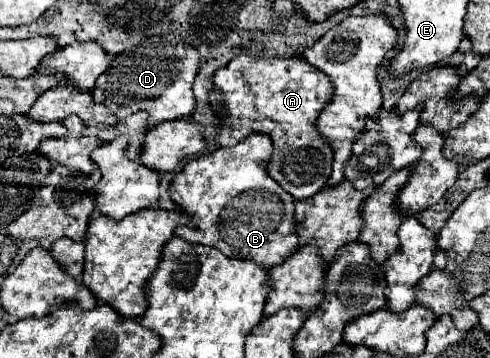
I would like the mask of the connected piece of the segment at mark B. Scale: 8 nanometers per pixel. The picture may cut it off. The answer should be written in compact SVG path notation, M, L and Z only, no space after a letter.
M250 134L232 148L218 148L206 156L190 160L180 174L170 182L170 198L190 216L186 226L174 230L174 236L188 242L212 246L224 256L254 260L262 268L272 268L284 262L288 254L298 250L298 236L294 234L294 198L280 190L280 186L268 176L266 160L272 154L272 142L266 134Z

